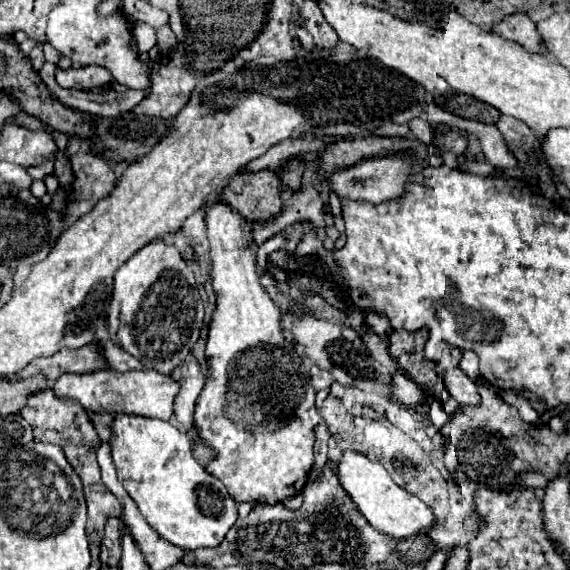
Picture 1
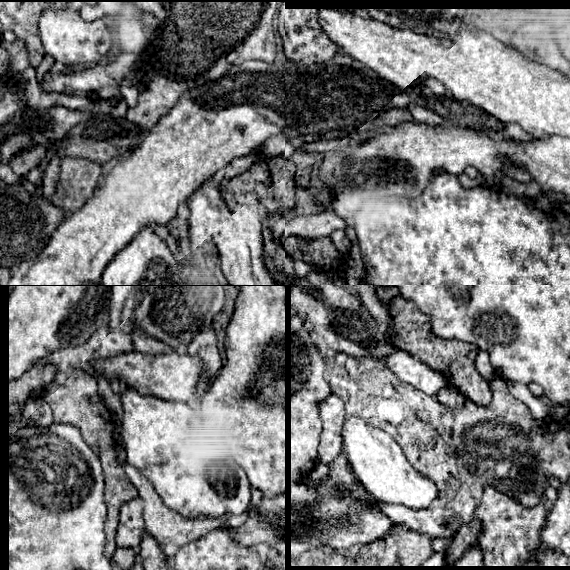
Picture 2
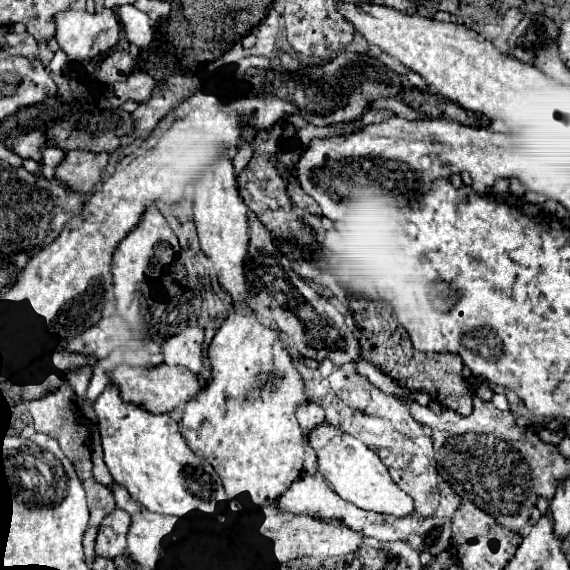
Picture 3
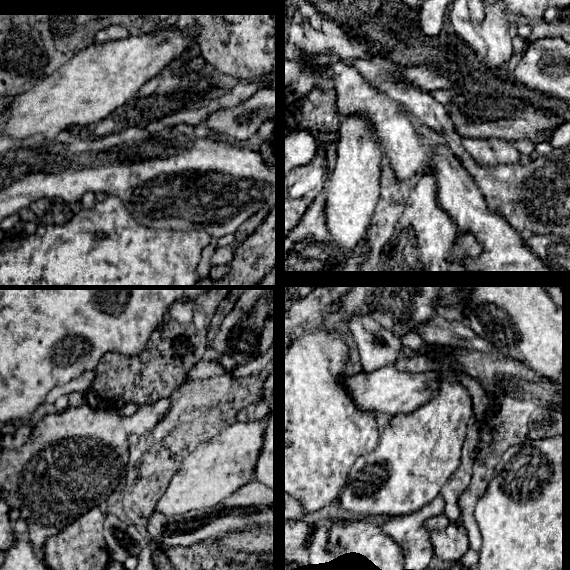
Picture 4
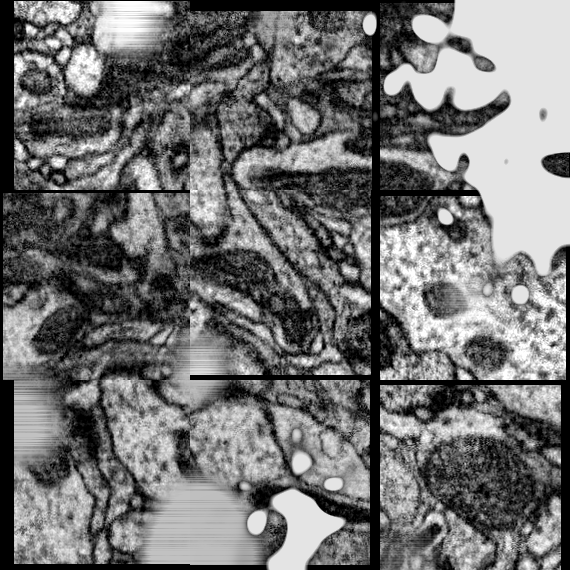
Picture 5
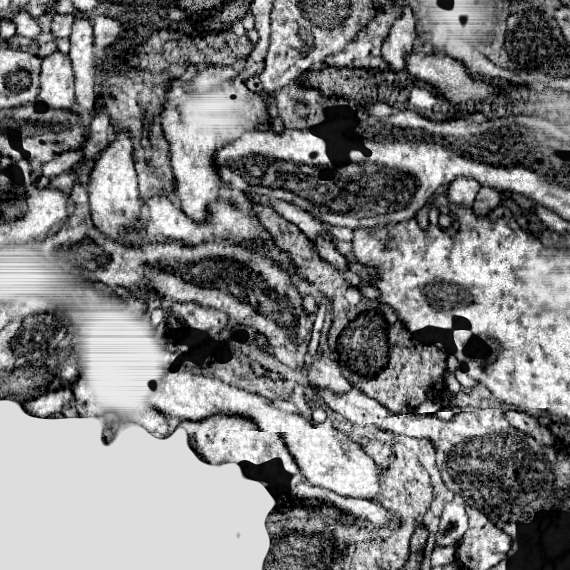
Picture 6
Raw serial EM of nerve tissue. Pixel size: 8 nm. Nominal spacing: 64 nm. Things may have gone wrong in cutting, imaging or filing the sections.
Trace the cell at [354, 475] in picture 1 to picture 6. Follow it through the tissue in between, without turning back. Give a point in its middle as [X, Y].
[327, 459]

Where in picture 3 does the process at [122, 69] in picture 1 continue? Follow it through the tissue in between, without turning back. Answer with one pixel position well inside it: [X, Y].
[84, 36]

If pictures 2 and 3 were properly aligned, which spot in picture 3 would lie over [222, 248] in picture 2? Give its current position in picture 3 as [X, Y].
[213, 255]

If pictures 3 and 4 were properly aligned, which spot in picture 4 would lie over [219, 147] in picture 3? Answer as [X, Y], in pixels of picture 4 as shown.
[349, 132]

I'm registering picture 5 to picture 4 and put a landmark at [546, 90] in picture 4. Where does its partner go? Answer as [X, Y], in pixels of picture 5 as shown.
[35, 106]

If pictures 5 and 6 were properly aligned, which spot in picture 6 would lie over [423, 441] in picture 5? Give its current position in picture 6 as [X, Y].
[443, 436]

